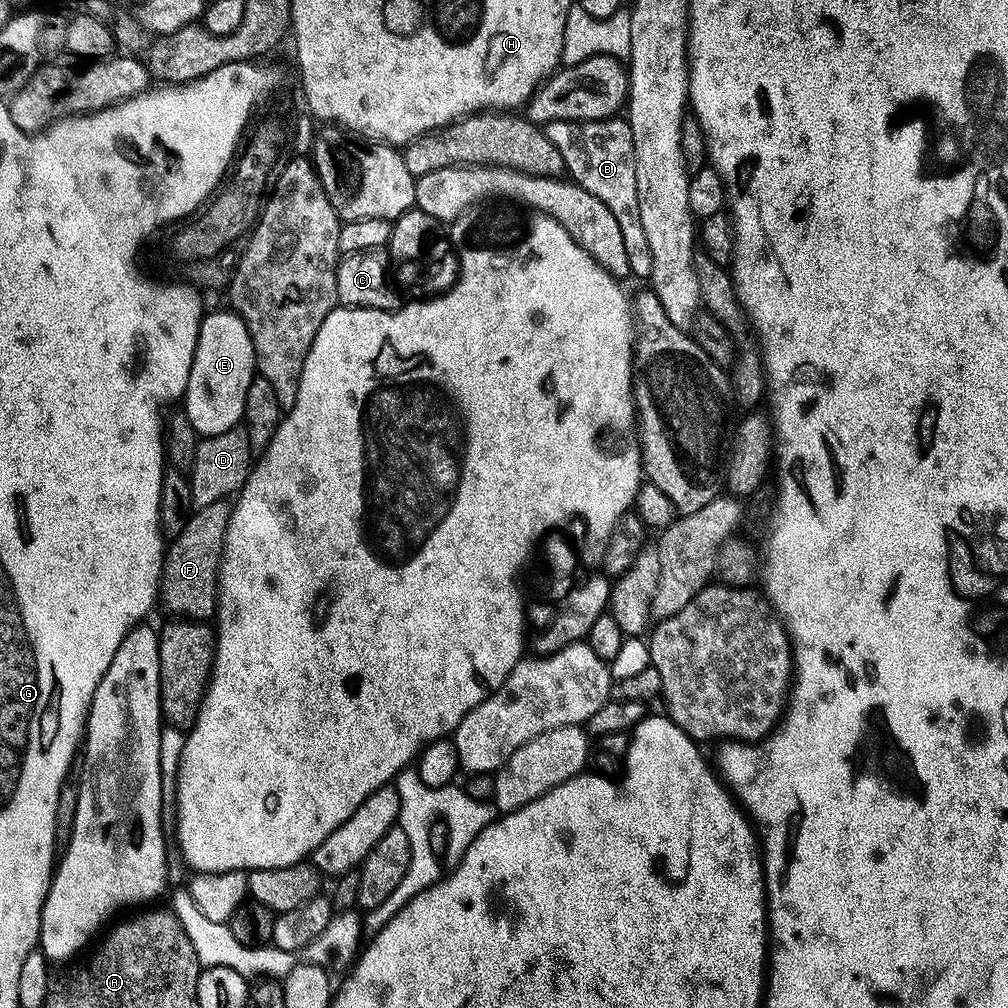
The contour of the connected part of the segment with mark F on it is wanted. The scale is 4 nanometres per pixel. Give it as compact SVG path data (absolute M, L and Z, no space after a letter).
M228 500L210 502L210 506L195 509L189 516L186 526L174 537L171 537L164 553L164 565L160 571L159 603L176 618L208 622L216 614L216 594L220 586L220 559L224 553L226 530L232 517L232 504Z

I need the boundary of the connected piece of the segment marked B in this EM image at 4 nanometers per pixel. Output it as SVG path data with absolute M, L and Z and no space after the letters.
M613 118L610 120L555 120L549 124L543 125L546 138L550 138L550 142L554 142L554 146L558 150L558 154L562 154L562 162L567 175L570 177L571 183L582 186L582 190L586 190L590 194L594 194L594 198L598 198L598 202L602 202L606 206L606 210L610 210L610 214L614 214L618 227L622 229L622 238L626 245L626 255L630 261L632 276L635 279L647 281L654 270L654 253L650 251L650 241L646 238L646 229L642 227L642 214L638 210L638 174L636 173L636 159L634 158L634 138L632 131L628 125L627 119Z

